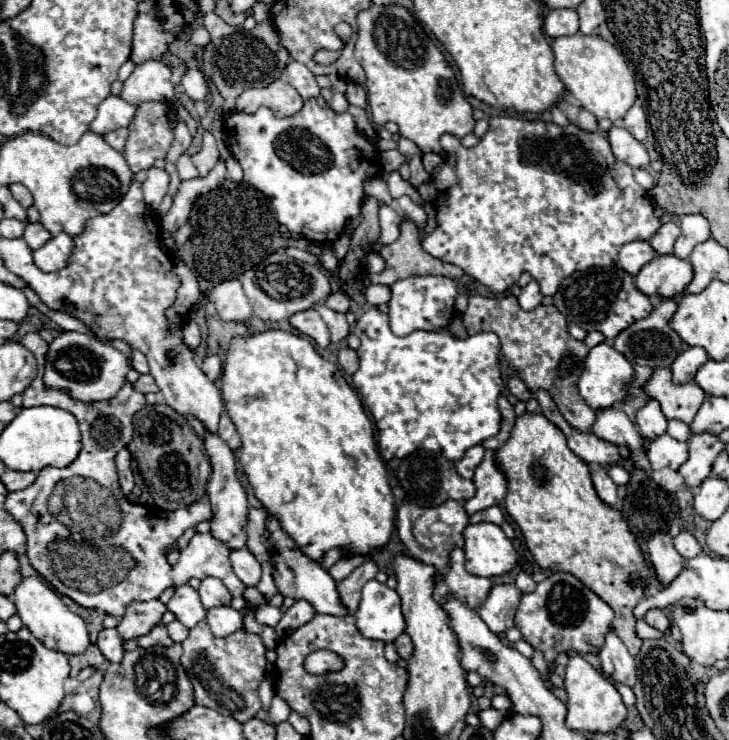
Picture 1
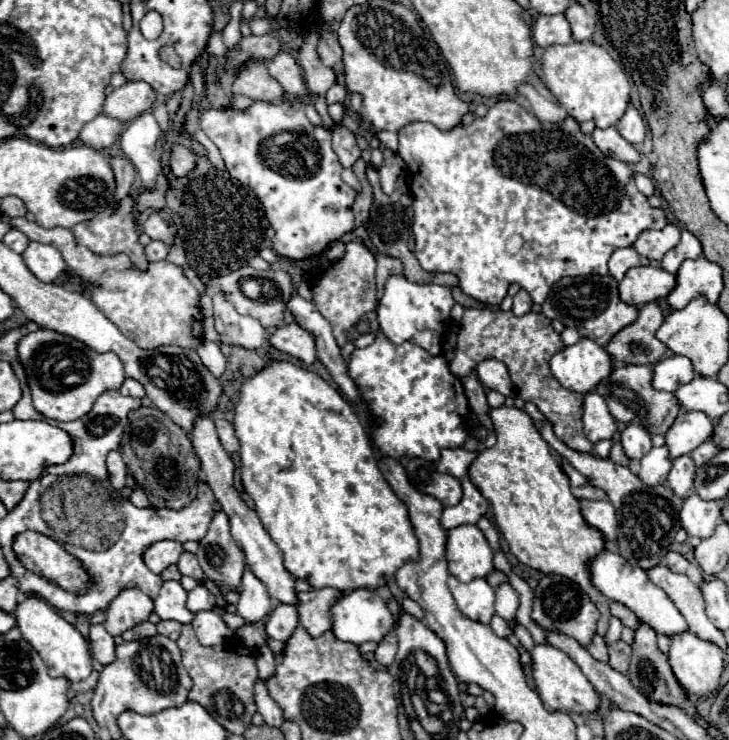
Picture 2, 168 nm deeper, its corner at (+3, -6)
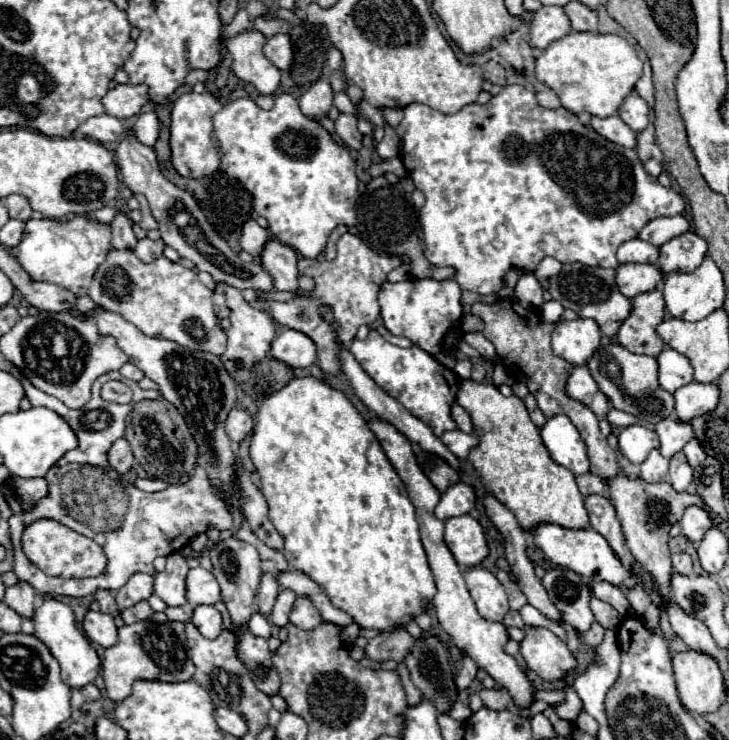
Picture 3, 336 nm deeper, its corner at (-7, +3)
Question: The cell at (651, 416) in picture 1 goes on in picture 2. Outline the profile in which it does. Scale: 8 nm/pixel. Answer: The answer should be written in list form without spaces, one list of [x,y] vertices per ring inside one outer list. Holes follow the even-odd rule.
[[[626,425],[620,433],[620,445],[630,461],[638,461],[652,449],[652,437],[640,425]]]

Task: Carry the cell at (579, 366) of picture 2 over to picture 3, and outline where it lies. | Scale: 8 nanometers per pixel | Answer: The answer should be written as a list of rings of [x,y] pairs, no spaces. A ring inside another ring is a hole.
[[[560,320],[552,332],[552,352],[566,362],[586,366],[586,360],[600,348],[600,328],[594,320]]]

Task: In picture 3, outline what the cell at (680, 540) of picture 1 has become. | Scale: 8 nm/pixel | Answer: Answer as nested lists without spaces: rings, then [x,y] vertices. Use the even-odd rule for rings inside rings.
[[[686,552],[674,554],[674,556],[672,556],[672,566],[674,566],[674,570],[680,572],[680,574],[690,574],[690,572],[694,570],[692,558],[690,558],[690,554],[686,554]]]

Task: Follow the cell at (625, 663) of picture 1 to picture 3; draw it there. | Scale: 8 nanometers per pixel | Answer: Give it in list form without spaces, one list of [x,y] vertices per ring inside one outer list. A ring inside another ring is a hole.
[[[594,622],[594,624],[592,624],[592,628],[590,628],[588,632],[584,632],[584,634],[582,634],[582,640],[584,640],[590,648],[596,648],[596,646],[602,642],[604,632],[606,632],[606,630],[604,630],[598,622]]]

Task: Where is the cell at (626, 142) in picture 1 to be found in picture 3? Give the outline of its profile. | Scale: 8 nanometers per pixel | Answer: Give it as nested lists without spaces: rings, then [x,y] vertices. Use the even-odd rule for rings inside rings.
[[[618,114],[614,116],[608,116],[608,118],[598,118],[598,116],[592,116],[590,120],[590,126],[600,134],[604,136],[606,140],[614,142],[614,144],[622,144],[624,148],[634,148],[636,146],[636,132],[630,130],[622,118]]]

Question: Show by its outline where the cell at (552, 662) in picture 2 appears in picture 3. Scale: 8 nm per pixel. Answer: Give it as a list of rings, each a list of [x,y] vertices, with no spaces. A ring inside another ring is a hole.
[[[526,628],[520,652],[528,668],[546,682],[558,682],[576,672],[576,656],[568,650],[566,642],[548,628]]]

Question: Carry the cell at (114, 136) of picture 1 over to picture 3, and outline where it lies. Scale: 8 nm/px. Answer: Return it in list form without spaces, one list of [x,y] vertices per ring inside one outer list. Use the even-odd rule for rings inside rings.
[[[122,210],[110,222],[110,232],[112,232],[112,246],[114,248],[134,248],[134,244],[138,240],[132,230],[132,220],[126,218],[126,214]]]

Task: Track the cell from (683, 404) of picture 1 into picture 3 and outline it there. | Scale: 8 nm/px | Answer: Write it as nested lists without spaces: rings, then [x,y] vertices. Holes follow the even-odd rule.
[[[602,344],[600,350],[590,358],[588,370],[592,372],[600,390],[610,398],[614,408],[618,408],[622,412],[630,412],[630,414],[634,414],[642,420],[658,424],[660,420],[672,416],[674,396],[660,388],[660,384],[658,384],[658,364],[654,360],[656,360],[654,356],[628,352],[620,344],[614,344],[614,346]]]

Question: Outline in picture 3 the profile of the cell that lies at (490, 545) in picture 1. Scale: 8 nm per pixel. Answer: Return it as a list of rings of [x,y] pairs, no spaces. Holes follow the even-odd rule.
[[[468,514],[446,520],[444,540],[462,568],[478,566],[490,554],[484,528]]]

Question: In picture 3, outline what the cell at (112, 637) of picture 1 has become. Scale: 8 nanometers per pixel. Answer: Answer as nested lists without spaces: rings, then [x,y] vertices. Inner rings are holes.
[[[88,612],[84,618],[84,632],[88,638],[104,648],[110,648],[118,642],[118,628],[114,624],[114,618],[104,612]]]

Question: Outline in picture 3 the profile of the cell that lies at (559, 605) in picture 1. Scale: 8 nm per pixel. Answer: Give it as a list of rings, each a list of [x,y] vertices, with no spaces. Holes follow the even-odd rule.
[[[552,568],[542,578],[542,586],[546,588],[554,606],[560,610],[566,624],[570,624],[580,634],[592,626],[592,586],[588,580],[576,572],[566,572],[566,568]]]

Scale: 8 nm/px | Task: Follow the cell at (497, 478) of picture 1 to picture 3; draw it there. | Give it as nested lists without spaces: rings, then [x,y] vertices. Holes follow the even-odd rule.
[[[458,482],[458,484],[450,486],[442,494],[442,498],[440,498],[434,514],[440,520],[448,520],[448,518],[454,518],[454,516],[462,516],[462,514],[468,514],[476,506],[476,500],[478,500],[476,488],[472,484]]]

